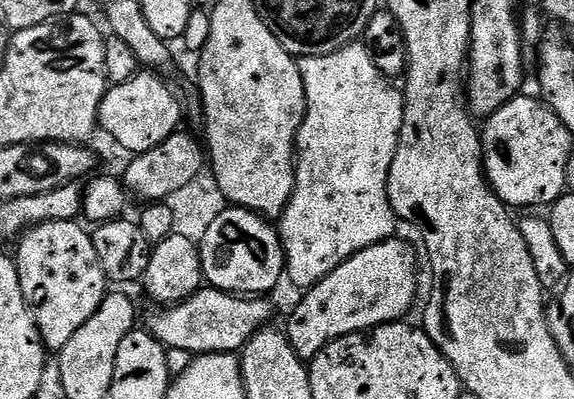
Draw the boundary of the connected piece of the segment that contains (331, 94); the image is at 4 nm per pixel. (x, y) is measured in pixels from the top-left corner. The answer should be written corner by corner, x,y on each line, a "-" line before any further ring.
354,42
335,50
331,54
322,56
302,56
299,63
301,65
301,77
303,78
303,90
305,91
305,117
301,123
301,128
297,132
297,142
295,145
295,171
293,174
293,193
287,202
285,211
279,217
279,235
281,237
281,248
285,252
284,275
295,287
300,290
308,290
315,287
331,270
338,268
347,258
354,256
359,250
363,250
372,244
378,244
384,240
394,239
398,235
397,227
399,221
393,212
393,207
387,194
387,182
389,181
389,171
391,162
397,153
399,138
403,130
403,118
405,117
405,98
400,91
392,88
390,81
383,76
372,62
371,54
364,43

